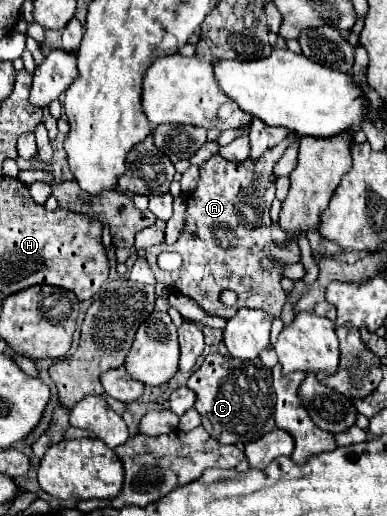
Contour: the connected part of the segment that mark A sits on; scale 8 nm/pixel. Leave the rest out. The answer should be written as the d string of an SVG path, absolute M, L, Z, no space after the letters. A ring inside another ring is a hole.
M288 136L278 148L264 152L260 160L246 160L234 164L222 160L218 154L200 166L200 180L194 192L186 198L186 226L180 238L172 246L152 246L146 250L146 260L156 276L168 290L192 298L204 312L212 316L232 318L240 308L260 308L270 316L278 318L282 306L286 304L286 292L280 286L282 270L264 272L260 260L264 256L276 256L282 264L298 262L298 244L274 244L270 238L270 204L274 200L274 180L272 168L288 148L294 138ZM160 252L178 252L182 256L182 266L176 272L164 272L156 264ZM230 288L238 294L238 302L226 308L220 302L220 292Z

